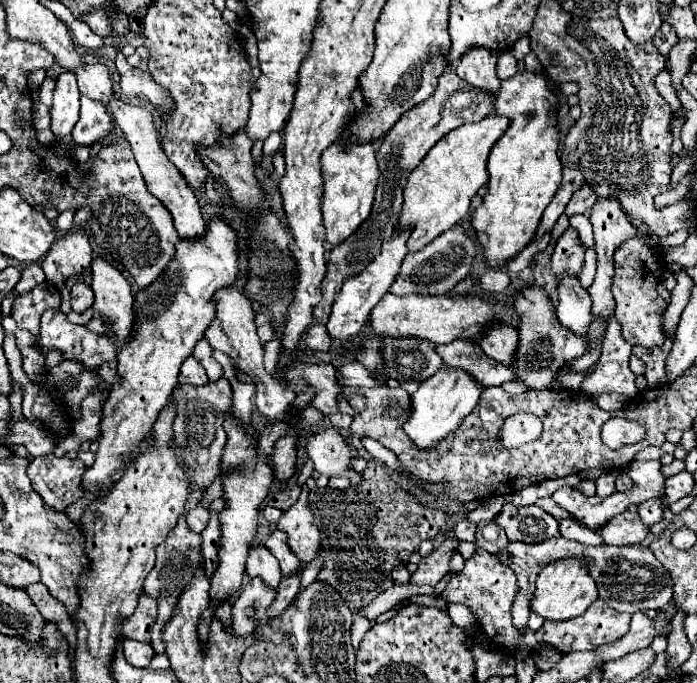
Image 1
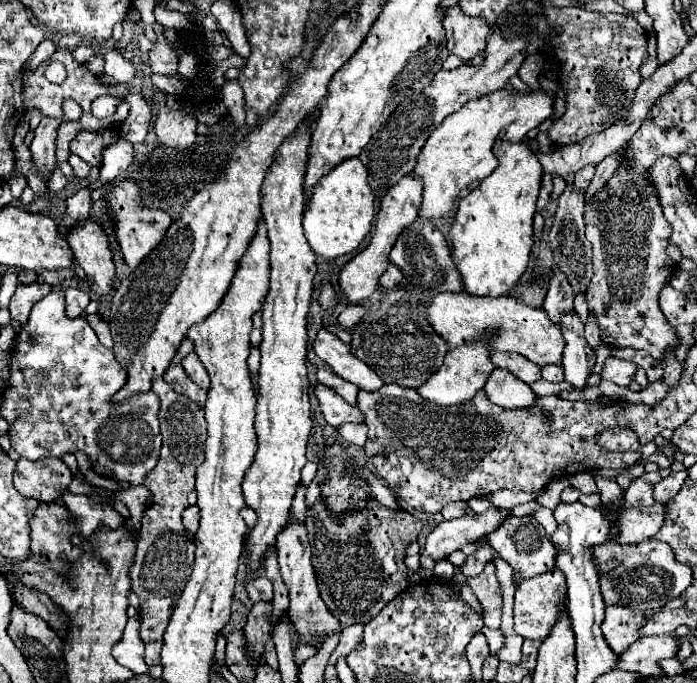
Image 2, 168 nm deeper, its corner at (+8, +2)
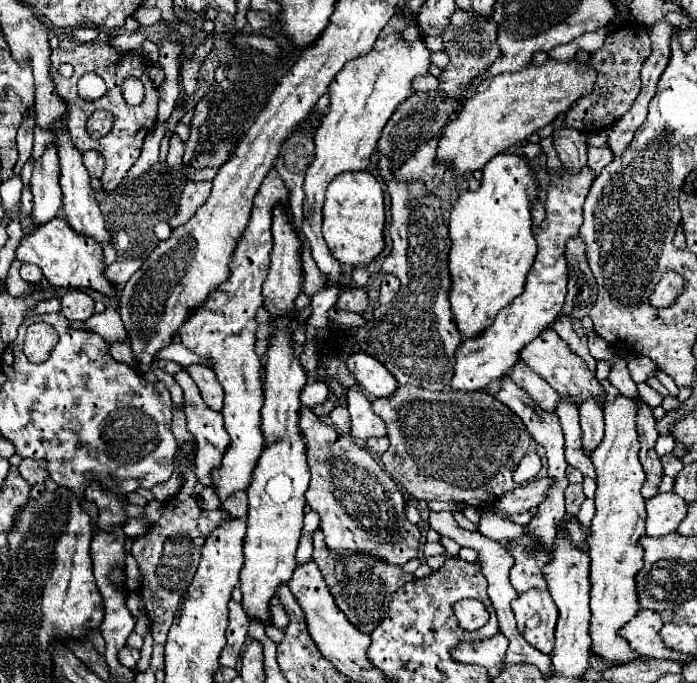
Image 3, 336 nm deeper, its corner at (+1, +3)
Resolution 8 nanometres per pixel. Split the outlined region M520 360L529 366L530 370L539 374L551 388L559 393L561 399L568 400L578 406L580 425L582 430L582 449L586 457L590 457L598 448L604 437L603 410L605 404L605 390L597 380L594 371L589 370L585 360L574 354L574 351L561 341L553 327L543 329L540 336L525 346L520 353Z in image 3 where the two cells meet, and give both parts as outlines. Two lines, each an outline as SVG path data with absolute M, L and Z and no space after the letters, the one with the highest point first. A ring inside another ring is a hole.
M553 327L543 329L540 336L535 337L535 340L525 346L520 353L520 360L529 366L530 370L539 374L551 388L559 393L561 399L568 400L575 406L581 406L587 398L595 398L599 405L605 404L605 390L597 380L594 371L589 370L585 360L574 354L574 351L561 341L559 335L555 333Z
M587 398L578 406L582 430L582 449L586 457L590 457L598 448L604 437L604 405L599 405L595 398Z

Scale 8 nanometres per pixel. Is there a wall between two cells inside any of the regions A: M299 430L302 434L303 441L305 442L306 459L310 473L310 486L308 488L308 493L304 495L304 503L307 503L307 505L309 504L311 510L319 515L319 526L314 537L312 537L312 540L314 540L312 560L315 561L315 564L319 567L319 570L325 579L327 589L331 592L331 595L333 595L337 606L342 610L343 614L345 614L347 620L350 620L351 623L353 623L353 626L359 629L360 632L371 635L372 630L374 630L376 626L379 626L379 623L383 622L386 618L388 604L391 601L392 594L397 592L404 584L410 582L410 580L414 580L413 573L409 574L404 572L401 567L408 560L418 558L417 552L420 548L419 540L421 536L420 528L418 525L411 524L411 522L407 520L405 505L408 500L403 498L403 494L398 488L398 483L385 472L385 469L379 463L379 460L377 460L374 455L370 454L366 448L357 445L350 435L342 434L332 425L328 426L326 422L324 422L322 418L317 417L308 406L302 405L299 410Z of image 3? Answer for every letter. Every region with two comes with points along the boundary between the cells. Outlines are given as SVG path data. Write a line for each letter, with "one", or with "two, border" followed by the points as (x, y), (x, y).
A: two, border (319, 528), (322, 542), (338, 556), (346, 553), (367, 553), (401, 566)

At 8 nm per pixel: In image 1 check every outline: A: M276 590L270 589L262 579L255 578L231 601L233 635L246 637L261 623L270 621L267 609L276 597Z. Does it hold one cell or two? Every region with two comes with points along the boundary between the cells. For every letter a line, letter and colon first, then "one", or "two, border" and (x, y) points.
A: one

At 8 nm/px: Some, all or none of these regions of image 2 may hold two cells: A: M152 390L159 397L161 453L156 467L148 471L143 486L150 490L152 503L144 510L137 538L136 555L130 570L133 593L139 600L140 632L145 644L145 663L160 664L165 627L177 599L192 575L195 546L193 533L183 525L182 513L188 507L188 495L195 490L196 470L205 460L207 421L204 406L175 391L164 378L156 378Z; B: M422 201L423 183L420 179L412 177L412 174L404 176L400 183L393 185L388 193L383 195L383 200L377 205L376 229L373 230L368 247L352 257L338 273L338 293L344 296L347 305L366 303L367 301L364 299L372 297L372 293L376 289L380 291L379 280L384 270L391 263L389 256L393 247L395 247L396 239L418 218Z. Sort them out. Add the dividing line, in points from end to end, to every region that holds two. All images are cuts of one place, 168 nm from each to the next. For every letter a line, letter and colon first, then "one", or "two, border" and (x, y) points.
A: one
B: one

